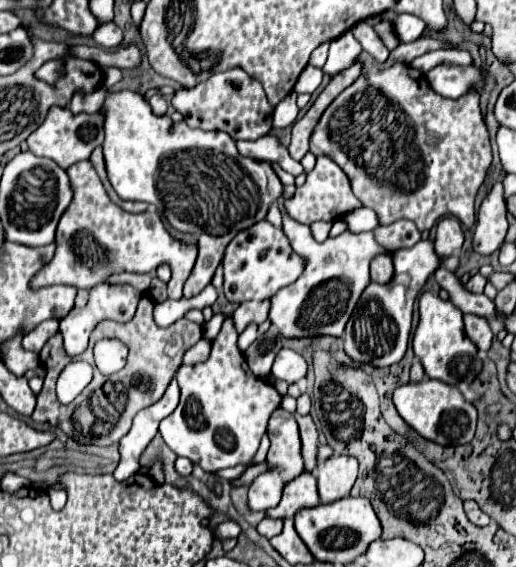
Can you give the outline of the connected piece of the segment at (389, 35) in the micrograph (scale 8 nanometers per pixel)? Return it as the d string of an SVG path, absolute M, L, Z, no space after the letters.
M381 21L381 23L377 23L377 25L373 25L373 29L377 29L377 35L379 35L379 39L385 43L385 47L391 51L393 47L397 47L397 37L395 37L395 33L393 33L393 29L391 29L391 23L387 23L387 21Z

